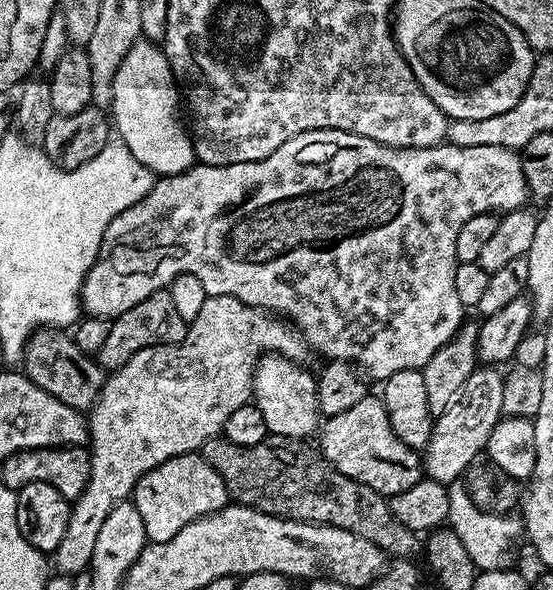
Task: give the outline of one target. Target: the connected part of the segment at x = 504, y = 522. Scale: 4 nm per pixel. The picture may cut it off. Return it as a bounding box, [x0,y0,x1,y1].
[447,478,524,571]

